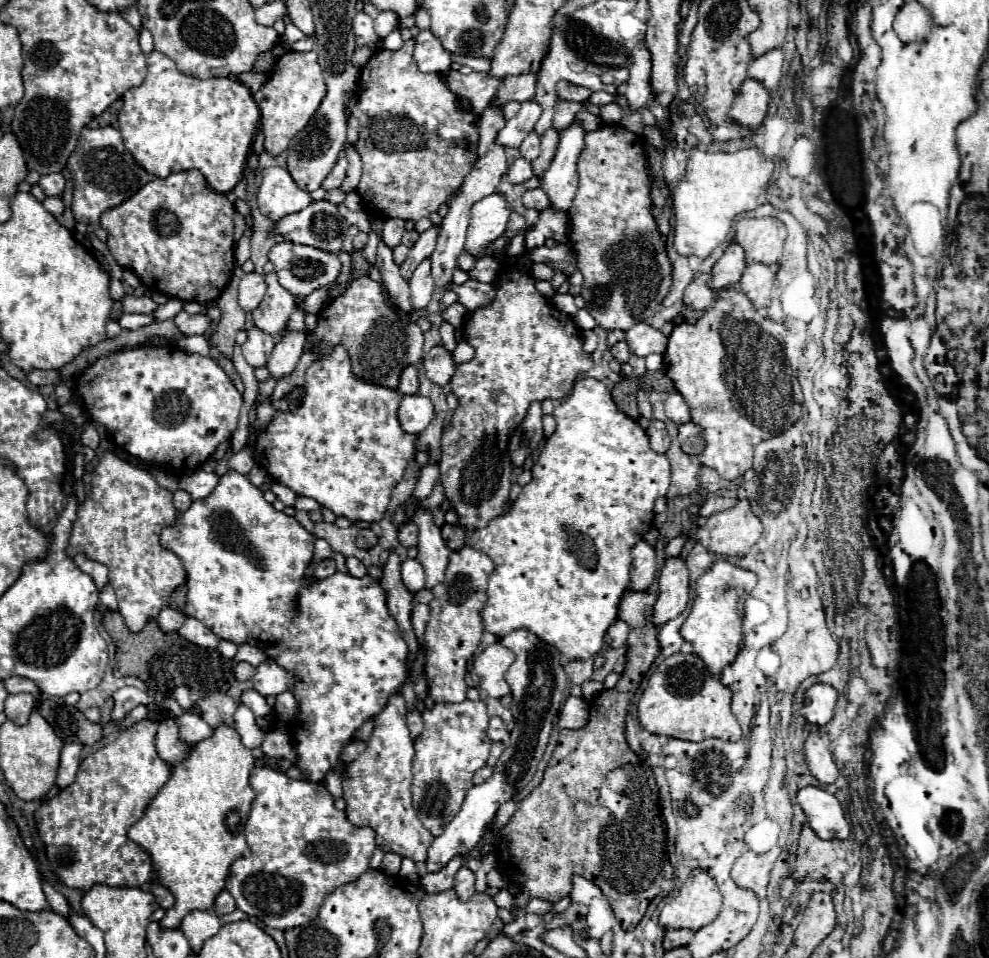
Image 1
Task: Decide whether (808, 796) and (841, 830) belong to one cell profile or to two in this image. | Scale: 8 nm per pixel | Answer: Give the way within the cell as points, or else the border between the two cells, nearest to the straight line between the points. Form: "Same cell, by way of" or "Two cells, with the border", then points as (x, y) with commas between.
Same cell, by way of (828, 817)

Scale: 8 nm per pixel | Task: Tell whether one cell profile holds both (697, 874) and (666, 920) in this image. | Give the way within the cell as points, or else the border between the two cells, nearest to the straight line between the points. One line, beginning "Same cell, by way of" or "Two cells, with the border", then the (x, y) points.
Same cell, by way of (689, 901)

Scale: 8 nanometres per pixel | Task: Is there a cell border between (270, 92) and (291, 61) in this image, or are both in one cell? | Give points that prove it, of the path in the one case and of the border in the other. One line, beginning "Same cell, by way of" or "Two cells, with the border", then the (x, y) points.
Same cell, by way of (277, 93)

